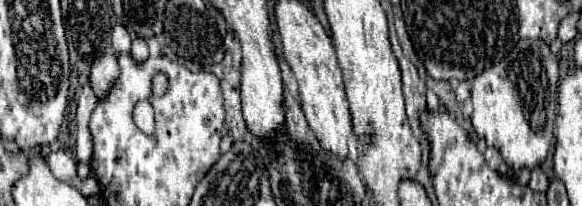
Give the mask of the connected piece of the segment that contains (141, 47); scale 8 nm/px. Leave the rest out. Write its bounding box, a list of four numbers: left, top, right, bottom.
[131,38,149,64]

